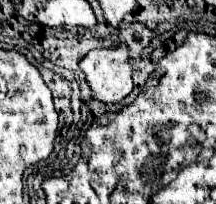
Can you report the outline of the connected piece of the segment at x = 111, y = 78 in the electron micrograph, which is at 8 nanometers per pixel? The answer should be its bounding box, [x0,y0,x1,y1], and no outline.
[80,46,134,102]

